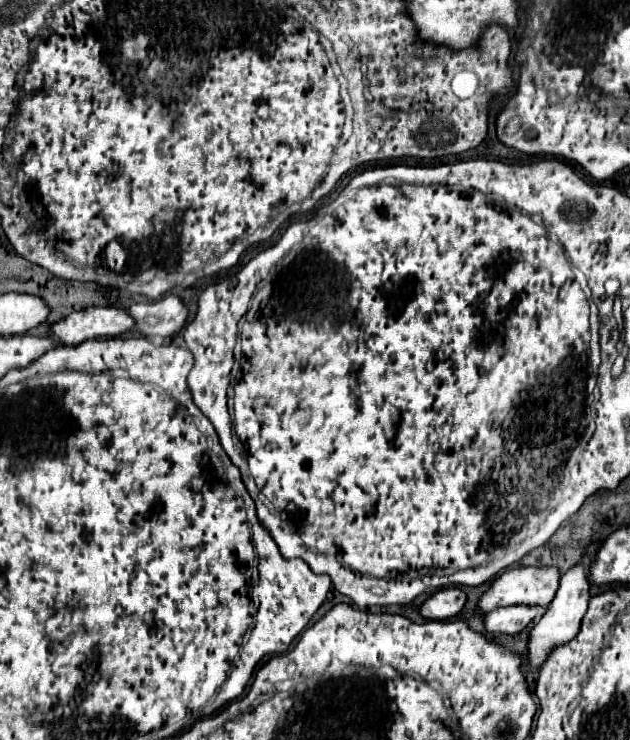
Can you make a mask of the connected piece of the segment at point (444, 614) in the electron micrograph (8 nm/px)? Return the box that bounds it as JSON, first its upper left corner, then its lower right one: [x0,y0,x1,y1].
[421,587,467,621]

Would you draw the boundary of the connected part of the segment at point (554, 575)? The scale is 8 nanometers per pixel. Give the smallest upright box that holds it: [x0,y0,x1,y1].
[479,567,561,613]

